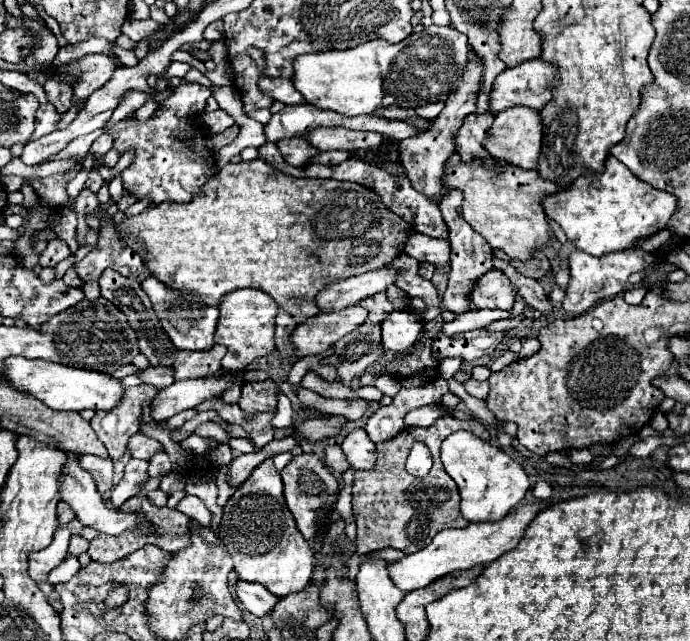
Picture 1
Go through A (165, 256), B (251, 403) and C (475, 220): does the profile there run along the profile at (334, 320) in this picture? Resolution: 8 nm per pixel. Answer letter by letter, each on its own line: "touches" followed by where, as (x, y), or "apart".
A: touches (309, 318)
B: apart
C: apart

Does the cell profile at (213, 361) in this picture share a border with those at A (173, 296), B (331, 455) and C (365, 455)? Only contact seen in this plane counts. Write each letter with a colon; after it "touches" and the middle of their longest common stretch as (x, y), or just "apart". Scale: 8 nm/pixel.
A: touches (195, 350)
B: apart
C: apart

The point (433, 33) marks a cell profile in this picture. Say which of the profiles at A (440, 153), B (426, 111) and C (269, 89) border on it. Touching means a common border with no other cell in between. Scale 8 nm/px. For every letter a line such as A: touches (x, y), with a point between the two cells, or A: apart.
A: touches (462, 77)
B: touches (429, 103)
C: touches (298, 91)

